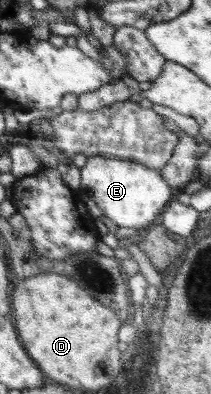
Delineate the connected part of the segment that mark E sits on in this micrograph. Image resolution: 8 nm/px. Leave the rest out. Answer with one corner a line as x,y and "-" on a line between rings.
94,156
87,158
85,165
80,168
80,174
80,191
90,193
92,201
102,211
102,216
105,215
120,228
147,229
148,223
157,219
158,215
161,215
160,211
172,199
172,185
168,184
168,180
164,178
160,170
143,166
140,162
117,157

